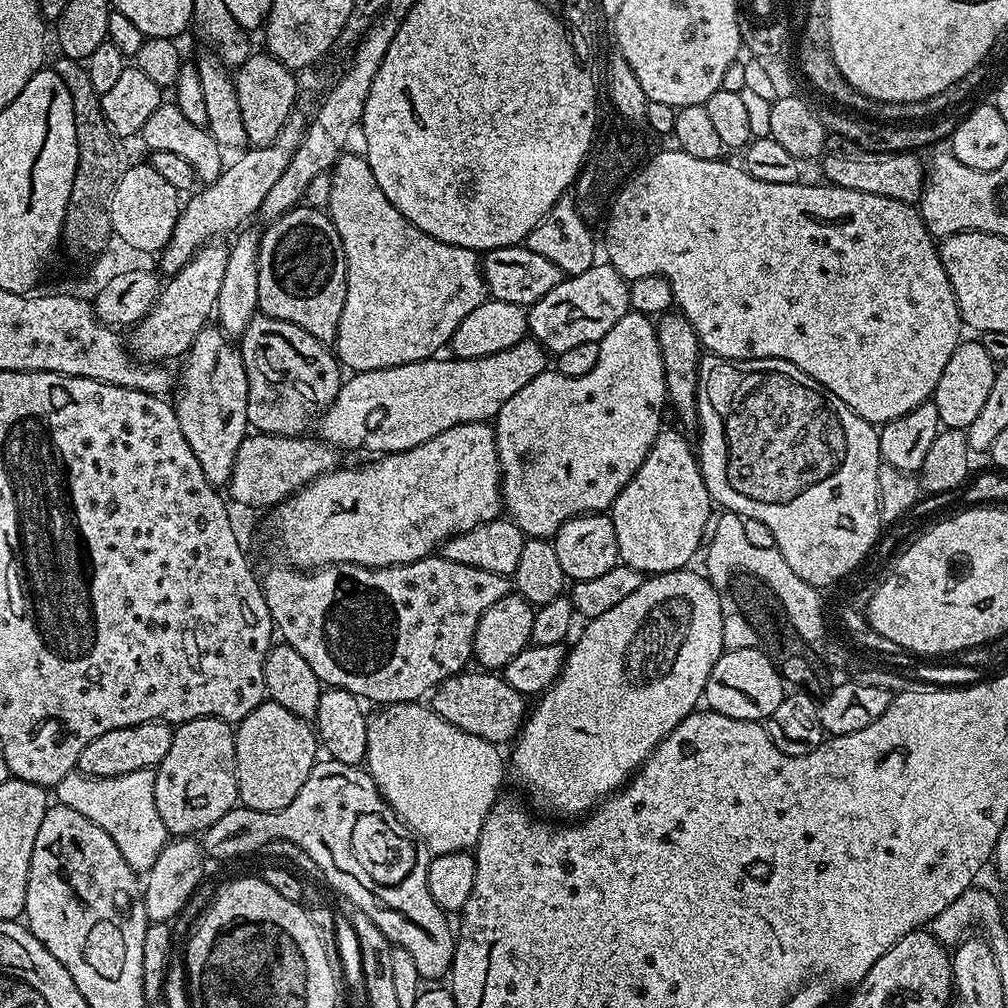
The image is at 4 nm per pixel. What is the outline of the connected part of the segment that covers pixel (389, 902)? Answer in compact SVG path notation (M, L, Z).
M331 758L317 759L306 782L302 782L302 790L294 794L294 802L290 802L290 806L273 812L234 807L203 833L202 848L211 859L213 856L216 860L228 860L231 856L244 856L247 852L259 853L267 843L278 839L292 842L304 850L314 860L316 872L324 875L325 882L334 891L341 892L353 904L355 911L366 914L393 946L407 950L410 958L414 958L414 967L421 981L440 982L443 976L445 979L451 973L456 936L453 925L452 928L448 925L449 913L442 911L438 902L434 902L434 894L430 894L430 886L426 882L430 859L428 847L386 803L367 770Z

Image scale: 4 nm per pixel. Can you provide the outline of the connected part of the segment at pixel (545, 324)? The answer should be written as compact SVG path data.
M597 262L582 274L564 278L527 309L531 339L537 340L552 354L582 346L582 342L599 342L613 329L614 324L630 311L628 285L629 281L607 262Z

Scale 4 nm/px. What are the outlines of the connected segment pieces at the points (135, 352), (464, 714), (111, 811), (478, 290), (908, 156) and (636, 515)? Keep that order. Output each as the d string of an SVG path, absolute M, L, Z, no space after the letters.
M213 242L199 248L186 262L182 270L176 272L172 280L163 285L162 291L152 303L151 310L131 329L132 337L126 340L133 356L149 366L168 362L171 356L183 357L190 350L194 338L213 319L216 311L218 290L222 290L222 278L226 271L229 245Z
M465 670L437 684L430 696L432 711L446 722L466 730L466 734L474 734L491 744L504 746L504 743L507 745L515 741L520 734L520 727L524 725L526 697L507 684L503 675L488 670L472 671Z
M150 768L117 776L88 776L85 772L73 770L56 784L54 800L62 806L70 806L70 810L78 810L78 814L90 818L94 826L102 826L128 865L136 873L146 874L154 862L158 862L158 854L162 854L170 839L162 818L158 818L158 806L154 802L155 781L155 771Z
M341 154L330 173L332 181L326 211L338 230L338 238L342 238L348 271L346 298L334 341L336 359L352 374L433 359L439 348L449 347L462 318L489 299L481 272L481 257L469 248L442 242L411 224L393 206L390 198L382 194L382 186L374 182L374 174L364 156Z
M853 151L853 156L828 156L824 160L823 179L829 184L837 184L846 190L862 190L862 194L882 194L882 198L894 198L903 204L915 205L926 183L926 164L919 160L916 152L862 152Z
M665 427L650 446L648 456L638 466L634 478L618 494L610 509L614 522L614 534L618 538L619 563L645 574L678 572L689 567L688 552L699 553L706 540L706 533L713 519L714 501L706 490L704 476L700 473L697 453L684 441L683 431Z

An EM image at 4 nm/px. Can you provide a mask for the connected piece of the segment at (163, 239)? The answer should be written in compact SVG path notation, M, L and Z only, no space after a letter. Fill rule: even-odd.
M151 163L136 164L125 167L120 180L116 183L116 188L112 191L112 198L108 202L108 213L112 219L112 231L120 236L121 245L133 248L136 252L153 252L159 253L170 242L170 234L174 234L176 220L180 216L182 207L181 193L177 192L158 170L152 168Z

